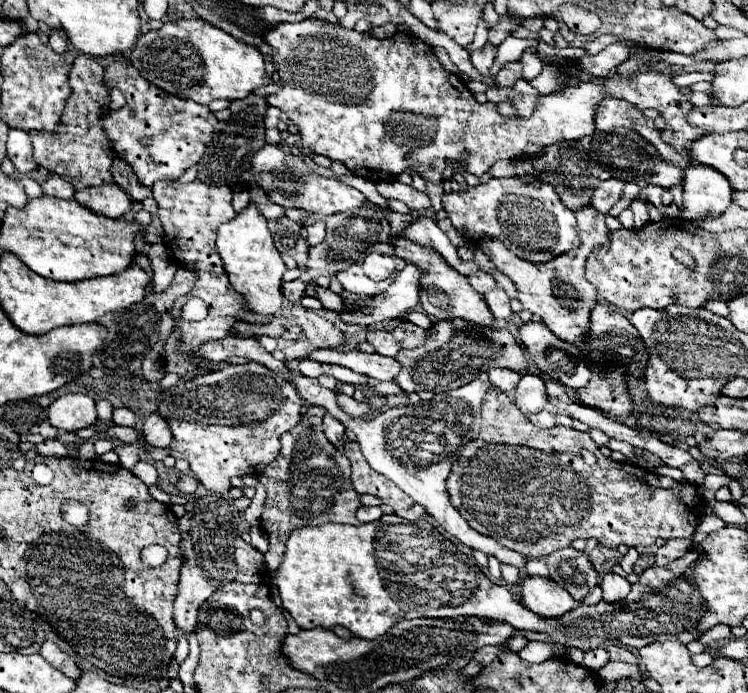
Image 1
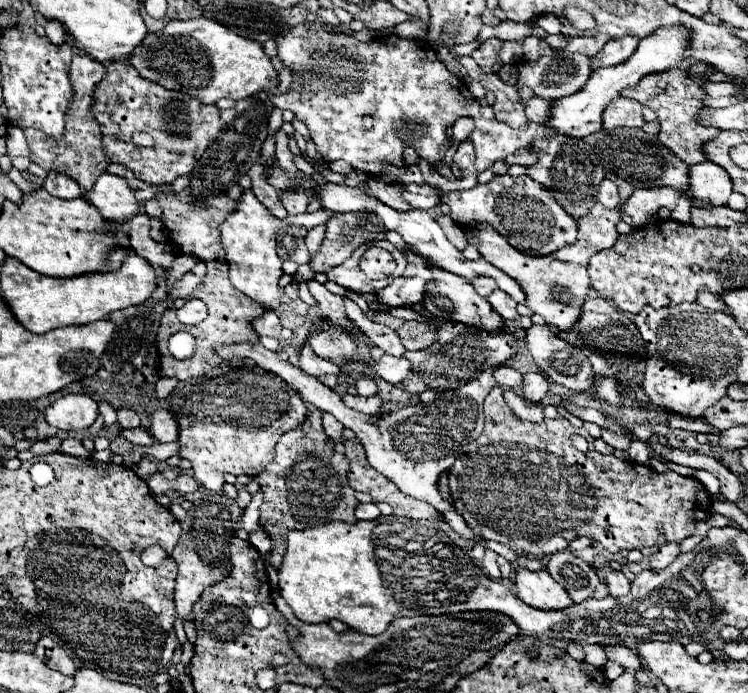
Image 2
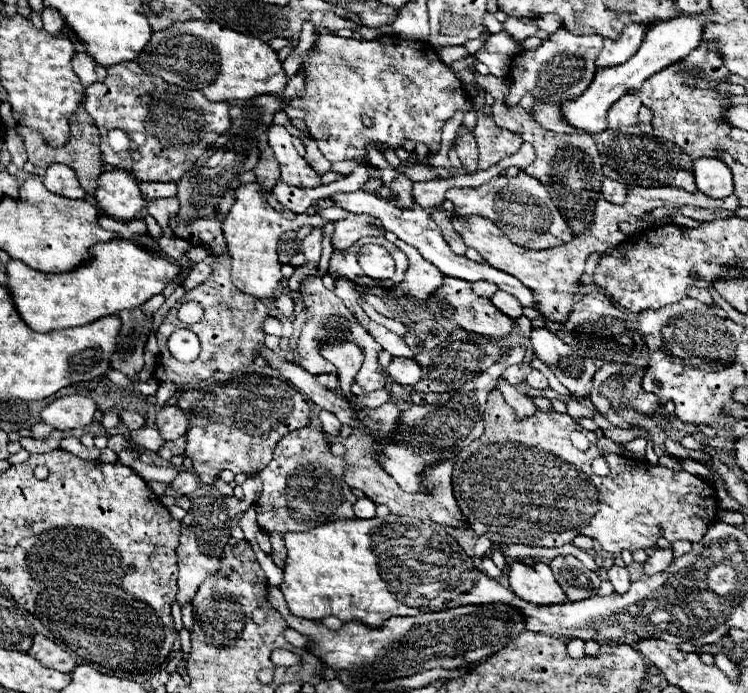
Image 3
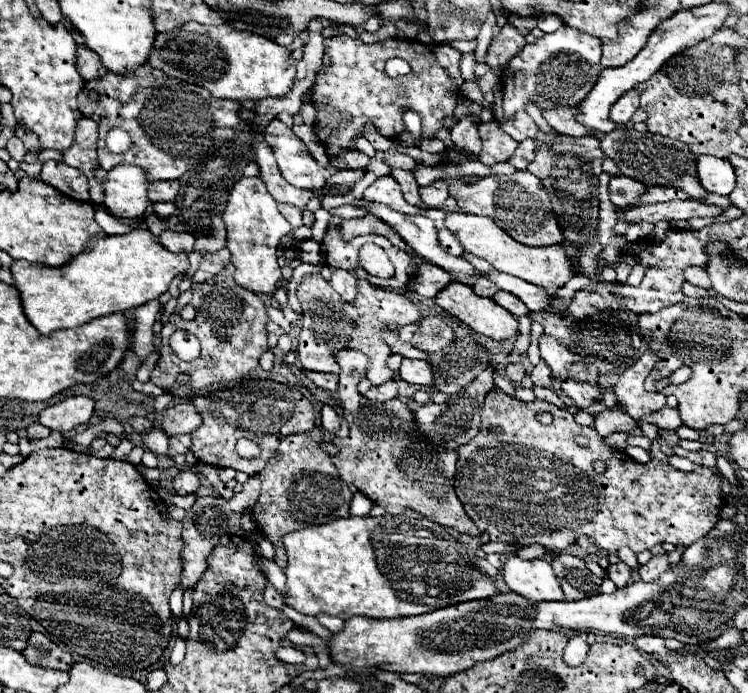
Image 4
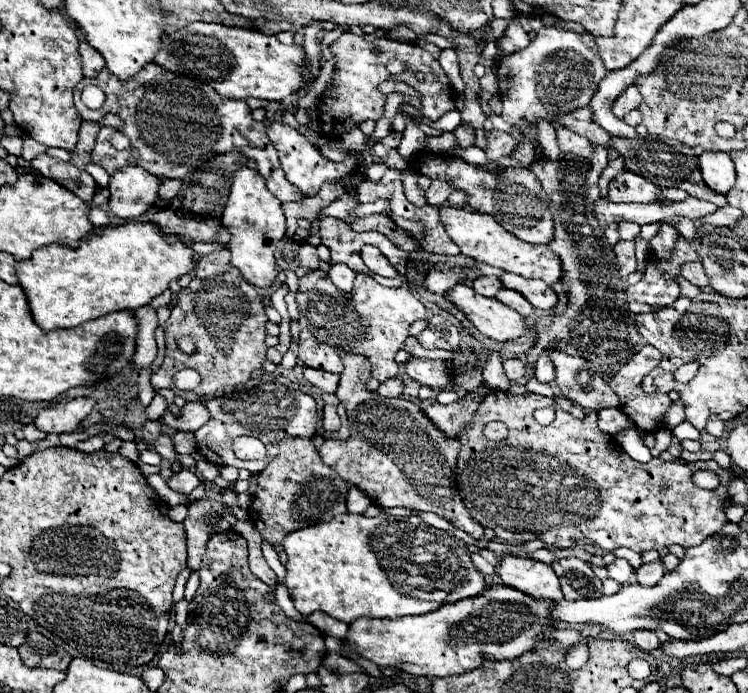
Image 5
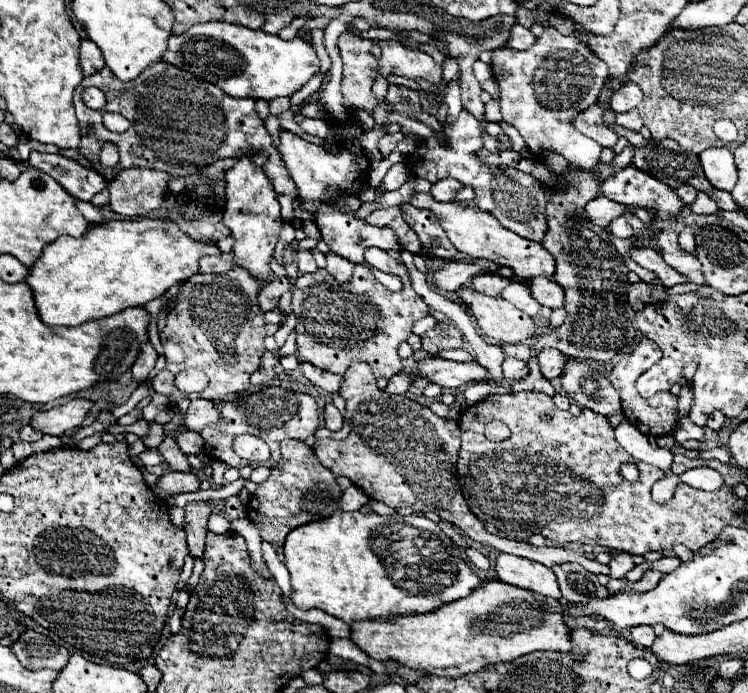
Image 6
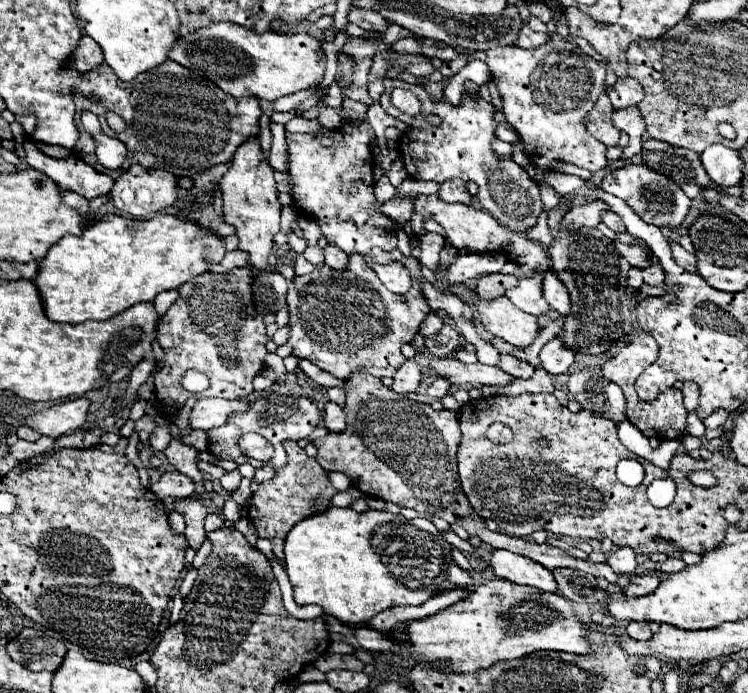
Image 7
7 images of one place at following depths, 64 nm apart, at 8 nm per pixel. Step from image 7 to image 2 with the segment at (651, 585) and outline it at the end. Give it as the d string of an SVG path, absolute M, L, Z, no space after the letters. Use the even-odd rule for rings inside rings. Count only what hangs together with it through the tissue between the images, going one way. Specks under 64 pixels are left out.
M666 542L664 546L658 546L654 554L650 554L650 568L666 568L676 556L680 554L680 544L678 542Z

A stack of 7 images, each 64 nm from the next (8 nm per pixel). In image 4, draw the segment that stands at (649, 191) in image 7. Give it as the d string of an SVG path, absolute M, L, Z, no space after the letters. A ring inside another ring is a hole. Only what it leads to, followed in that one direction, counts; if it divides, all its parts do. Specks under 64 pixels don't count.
M624 176L610 178L610 182L608 182L610 200L612 200L612 204L618 204L618 206L622 206L622 204L626 206L628 202L634 202L638 198L638 194L644 190L646 188L640 182L632 182L630 178L624 178Z

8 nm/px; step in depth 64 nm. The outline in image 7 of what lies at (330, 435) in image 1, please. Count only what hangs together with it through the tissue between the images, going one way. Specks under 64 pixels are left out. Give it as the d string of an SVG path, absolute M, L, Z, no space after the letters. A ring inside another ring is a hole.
M326 402L326 406L324 406L324 426L330 432L342 432L346 428L346 414L338 404Z

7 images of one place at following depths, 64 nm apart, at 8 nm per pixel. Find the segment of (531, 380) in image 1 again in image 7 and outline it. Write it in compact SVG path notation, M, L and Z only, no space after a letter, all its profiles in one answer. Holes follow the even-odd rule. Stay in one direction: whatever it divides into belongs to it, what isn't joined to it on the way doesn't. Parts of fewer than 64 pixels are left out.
M554 336L542 350L540 350L540 366L548 374L566 374L574 362L574 352L566 350L558 336Z

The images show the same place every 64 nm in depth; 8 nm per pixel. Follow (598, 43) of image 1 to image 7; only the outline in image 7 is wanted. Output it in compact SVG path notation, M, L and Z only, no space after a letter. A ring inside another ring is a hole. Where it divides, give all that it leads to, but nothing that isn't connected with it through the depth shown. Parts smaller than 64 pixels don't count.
M550 34L550 40L538 48L524 50L518 46L498 46L486 52L486 64L490 66L492 80L496 82L500 96L502 96L502 112L506 116L506 122L518 132L524 150L530 158L530 162L542 170L550 170L552 164L566 162L580 168L588 168L590 172L604 170L606 160L606 146L598 142L594 136L590 136L582 124L582 118L594 108L602 88L604 88L604 76L606 68L592 58L588 58L574 40L560 38L558 34Z

